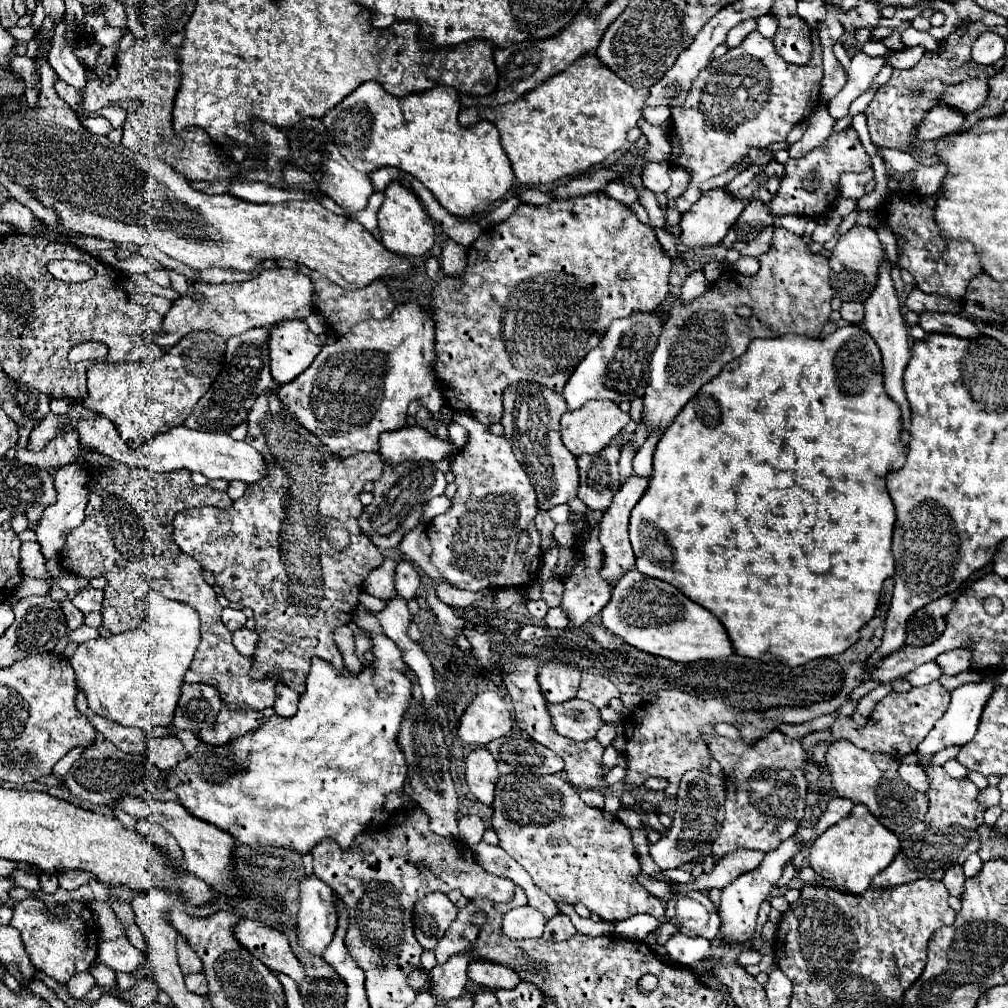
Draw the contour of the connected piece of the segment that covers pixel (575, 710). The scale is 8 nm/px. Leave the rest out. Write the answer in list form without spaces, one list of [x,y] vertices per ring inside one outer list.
[[[571,699],[567,703],[549,705],[549,711],[553,715],[553,727],[561,735],[575,739],[575,741],[593,739],[603,723],[599,717],[599,709],[581,699]]]

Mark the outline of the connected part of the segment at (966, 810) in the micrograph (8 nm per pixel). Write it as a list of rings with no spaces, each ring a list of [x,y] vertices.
[[[929,767],[927,775],[931,781],[931,789],[927,793],[931,805],[925,815],[925,823],[929,827],[939,829],[945,825],[961,825],[965,829],[977,829],[979,825],[983,825],[983,811],[985,809],[977,803],[979,789],[975,787],[975,783],[971,783],[969,779],[951,779],[943,767]]]

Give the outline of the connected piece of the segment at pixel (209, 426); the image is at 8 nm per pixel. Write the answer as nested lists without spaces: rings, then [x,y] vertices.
[[[257,327],[249,329],[237,337],[227,341],[225,363],[209,391],[203,399],[193,407],[193,413],[185,419],[185,427],[193,427],[197,431],[229,431],[231,427],[243,423],[247,419],[249,409],[261,393],[277,393],[279,385],[275,383],[269,371],[269,329]]]

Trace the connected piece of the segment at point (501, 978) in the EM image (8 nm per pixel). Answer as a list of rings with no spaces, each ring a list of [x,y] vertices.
[[[477,959],[469,965],[469,979],[493,991],[513,989],[521,981],[517,979],[515,971],[509,971],[509,967],[499,965],[499,963],[489,963],[485,959]]]

